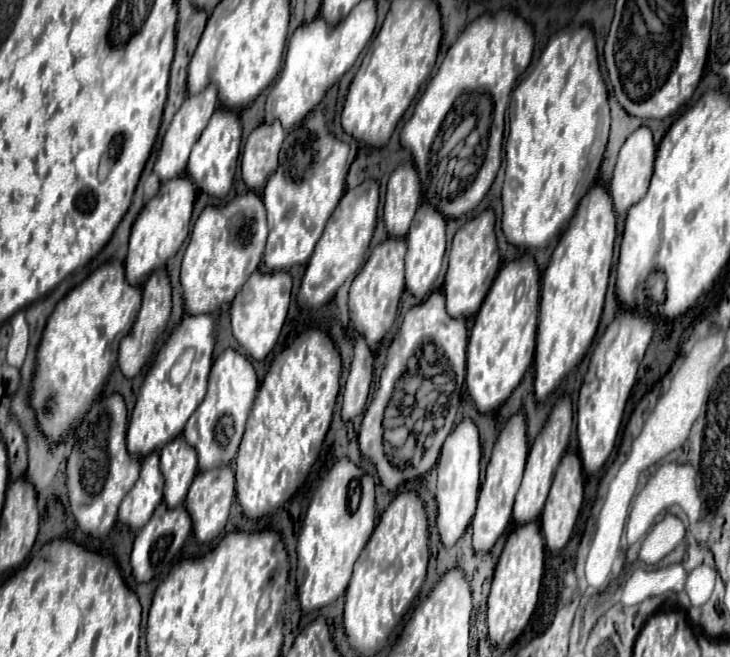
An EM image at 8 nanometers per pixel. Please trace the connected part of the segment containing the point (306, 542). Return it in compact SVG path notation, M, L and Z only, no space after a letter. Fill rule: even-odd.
M337 459L313 493L297 539L297 593L303 611L315 611L347 589L353 565L375 529L375 483L359 465ZM359 489L357 509L349 507L349 491Z

